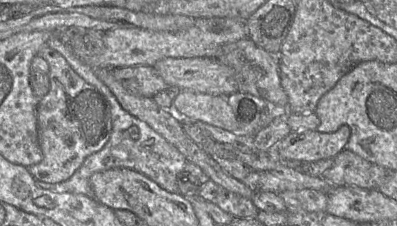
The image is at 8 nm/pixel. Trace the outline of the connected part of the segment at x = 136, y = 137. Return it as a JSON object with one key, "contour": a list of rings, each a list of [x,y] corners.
{"contour":[[[54,34],[47,45],[59,52],[81,78],[96,87],[107,98],[111,106],[112,130],[105,146],[86,157],[69,179],[59,183],[46,183],[35,179],[36,186],[55,193],[82,194],[95,199],[90,186],[90,178],[94,173],[113,168],[127,168],[142,173],[170,193],[178,193],[177,176],[187,163],[186,158],[147,123],[127,112],[109,88],[98,79],[94,70],[77,57],[70,47],[59,39],[58,34]]]}

